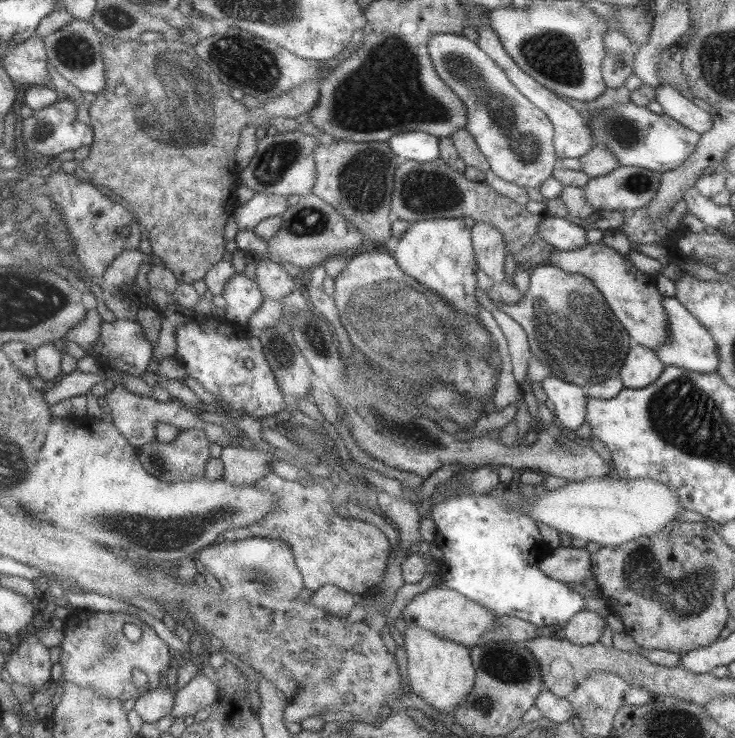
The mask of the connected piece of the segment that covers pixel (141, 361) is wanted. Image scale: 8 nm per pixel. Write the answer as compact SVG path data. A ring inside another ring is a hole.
M115 319L113 322L100 322L97 340L87 348L85 354L97 354L107 362L118 362L115 368L139 377L149 364L152 347L136 320Z

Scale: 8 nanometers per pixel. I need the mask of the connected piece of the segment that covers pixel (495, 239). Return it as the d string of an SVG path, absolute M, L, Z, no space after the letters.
M479 222L470 229L470 239L478 269L491 277L493 283L510 282L505 279L510 263L502 235L491 224Z

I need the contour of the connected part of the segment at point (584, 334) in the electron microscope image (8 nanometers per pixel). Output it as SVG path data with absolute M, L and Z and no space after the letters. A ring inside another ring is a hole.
M549 264L532 267L529 275L529 288L522 300L509 306L503 304L501 310L526 332L530 355L549 367L551 376L580 385L584 390L606 378L617 377L633 339L609 310L598 289L585 276L567 273Z

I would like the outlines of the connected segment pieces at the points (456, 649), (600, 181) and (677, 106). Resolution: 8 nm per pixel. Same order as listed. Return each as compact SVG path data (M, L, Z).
M406 628L404 632L403 647L407 656L406 676L410 692L435 710L453 716L453 709L465 701L474 683L475 670L469 650L425 629Z
M620 165L608 174L591 177L583 186L584 198L599 214L604 211L623 212L626 209L637 209L649 205L653 196L658 192L661 174L645 168L627 167Z
M660 84L655 87L655 101L663 109L663 114L676 120L693 132L705 132L711 128L711 115L695 105L693 101L683 97L671 86Z

